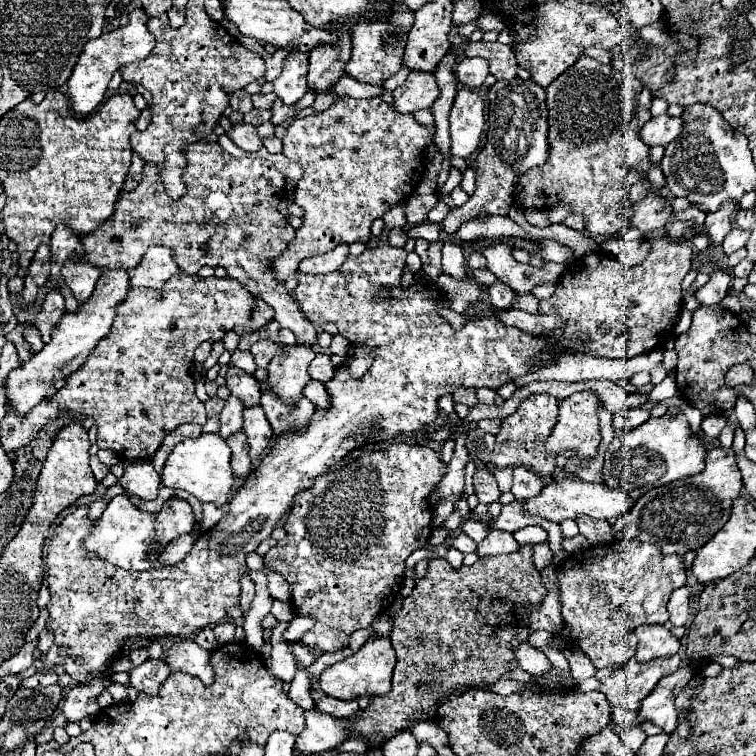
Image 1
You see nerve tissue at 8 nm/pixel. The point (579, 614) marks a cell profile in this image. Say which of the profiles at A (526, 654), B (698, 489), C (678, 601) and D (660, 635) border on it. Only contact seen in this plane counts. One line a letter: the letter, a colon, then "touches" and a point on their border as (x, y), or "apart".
A: apart
B: touches (658, 547)
C: touches (669, 597)
D: touches (634, 634)

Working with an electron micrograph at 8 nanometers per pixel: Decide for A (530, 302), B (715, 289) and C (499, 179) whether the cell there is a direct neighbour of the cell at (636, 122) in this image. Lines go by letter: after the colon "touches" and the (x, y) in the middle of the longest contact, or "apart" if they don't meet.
A: apart
B: apart
C: touches (549, 148)

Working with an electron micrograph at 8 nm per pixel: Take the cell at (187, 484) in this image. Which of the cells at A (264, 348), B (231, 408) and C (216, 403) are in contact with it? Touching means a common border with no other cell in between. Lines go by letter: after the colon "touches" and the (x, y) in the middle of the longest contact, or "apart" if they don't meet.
A: apart
B: touches (220, 436)
C: touches (210, 432)

